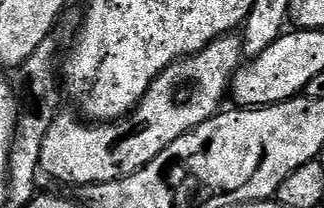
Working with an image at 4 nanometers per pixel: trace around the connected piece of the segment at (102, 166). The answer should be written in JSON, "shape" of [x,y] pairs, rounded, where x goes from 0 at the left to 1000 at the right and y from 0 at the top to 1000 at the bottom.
{"shape":[[[707,159],[685,188],[642,207],[611,255],[577,264],[528,303],[491,370],[451,428],[432,495],[395,538],[380,572],[343,582],[262,582],[244,548],[219,553],[207,524],[188,529],[173,577],[154,601],[130,663],[130,716],[120,817],[185,880],[225,880],[235,909],[293,880],[352,870],[377,851],[401,851],[426,813],[463,793],[512,697],[549,678],[574,639],[586,639],[639,572],[657,572],[682,529],[679,490],[698,476],[710,438],[716,365],[747,303],[747,207],[725,163]]]}

